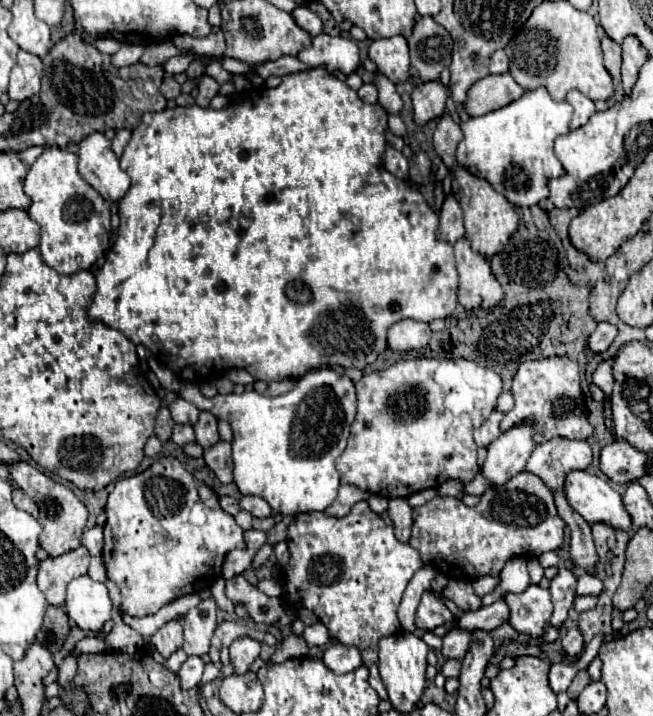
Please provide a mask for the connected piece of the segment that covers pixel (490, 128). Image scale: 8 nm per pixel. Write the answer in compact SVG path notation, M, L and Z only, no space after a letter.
M545 87L525 91L513 103L509 103L509 105L497 109L497 111L491 111L487 115L471 117L469 121L461 123L461 131L463 131L465 137L457 147L457 161L467 171L471 171L473 175L477 175L481 179L487 179L495 187L495 191L499 191L501 195L507 197L509 203L513 203L517 207L537 205L539 201L547 199L547 195L549 195L547 181L551 177L561 177L563 175L563 167L561 167L559 159L553 153L553 141L559 135L569 131L571 113L573 113L573 107L567 101L553 101Z

